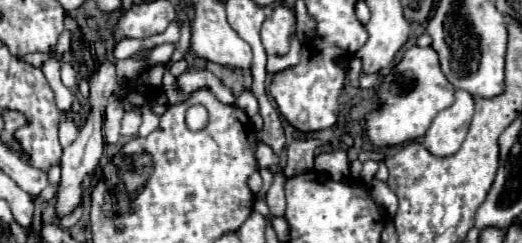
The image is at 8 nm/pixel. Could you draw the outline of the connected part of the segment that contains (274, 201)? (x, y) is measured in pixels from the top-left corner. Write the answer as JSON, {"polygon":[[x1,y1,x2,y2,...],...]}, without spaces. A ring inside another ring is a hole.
{"polygon":[[275,171,273,173,273,185,267,191,267,205,271,215,285,215,285,193,283,193,283,185,285,185,285,175,283,171]]}

